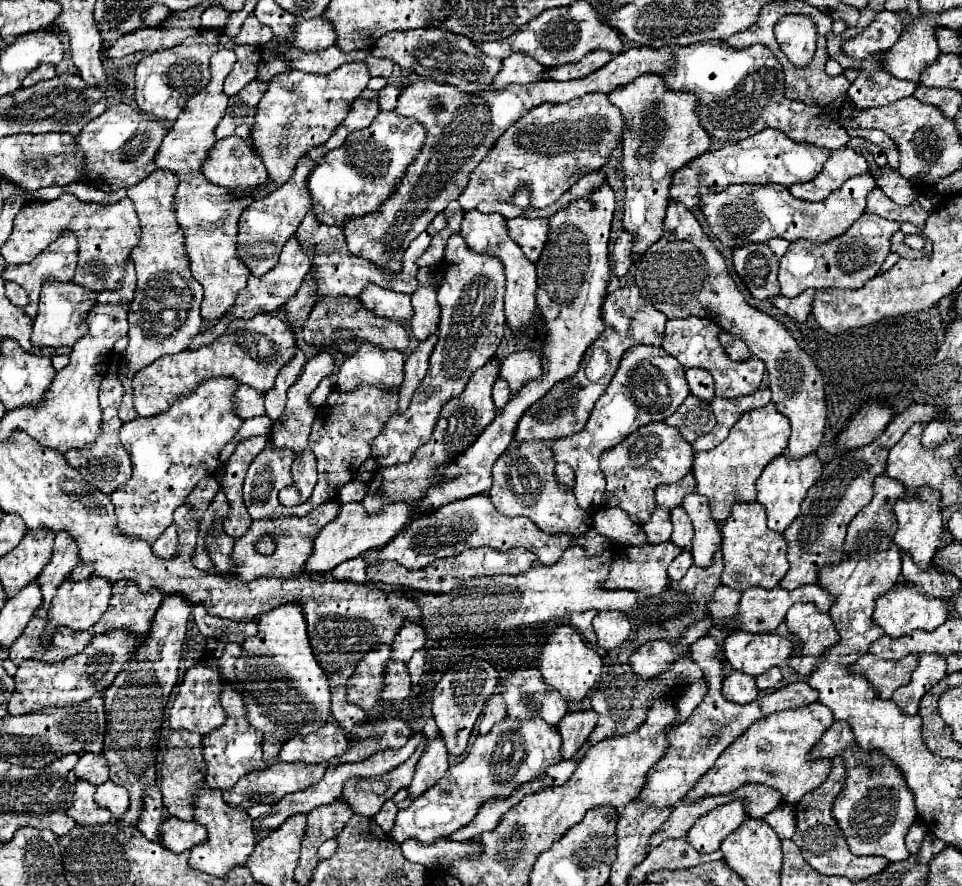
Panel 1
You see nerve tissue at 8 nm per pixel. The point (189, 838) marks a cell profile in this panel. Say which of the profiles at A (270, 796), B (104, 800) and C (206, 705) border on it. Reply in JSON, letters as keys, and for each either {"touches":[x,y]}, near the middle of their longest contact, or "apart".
{"A":"apart","B":"apart","C":"apart"}

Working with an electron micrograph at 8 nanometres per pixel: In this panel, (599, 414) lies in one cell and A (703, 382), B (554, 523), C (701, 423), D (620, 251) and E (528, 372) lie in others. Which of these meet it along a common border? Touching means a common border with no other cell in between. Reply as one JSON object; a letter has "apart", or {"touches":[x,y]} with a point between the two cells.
{"A":{"touches":[687,380]},"B":{"touches":[578,503]},"C":{"touches":[676,409]},"D":"apart","E":"apart"}

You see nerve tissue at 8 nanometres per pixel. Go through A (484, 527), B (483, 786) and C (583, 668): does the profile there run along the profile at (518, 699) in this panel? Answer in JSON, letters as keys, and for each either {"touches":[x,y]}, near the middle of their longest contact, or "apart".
{"A":"apart","B":{"touches":[531,718]},"C":{"touches":[551,686]}}

